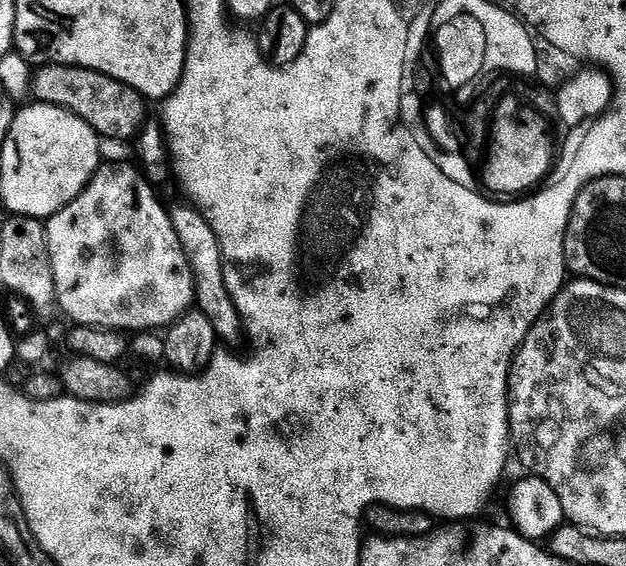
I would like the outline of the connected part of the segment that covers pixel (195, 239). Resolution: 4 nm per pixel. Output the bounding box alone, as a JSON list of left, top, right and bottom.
[170,205,242,343]

